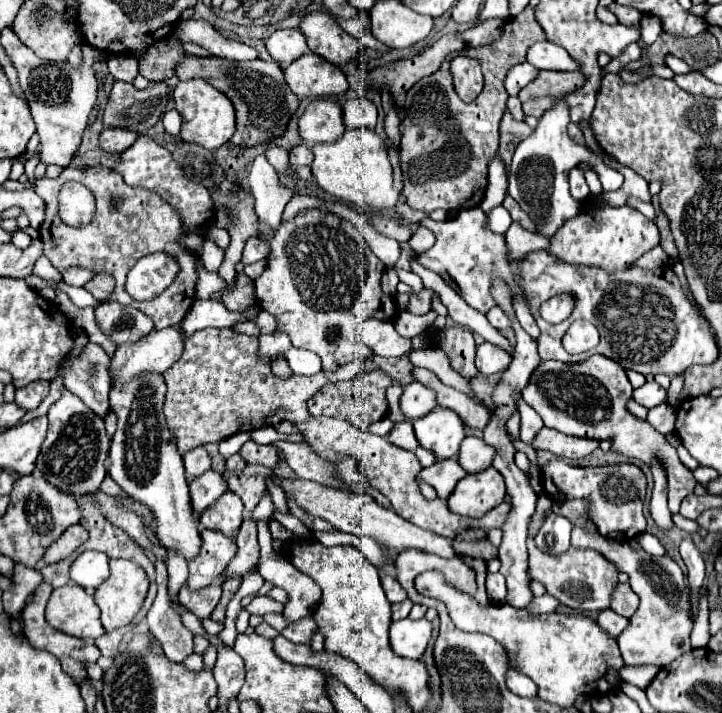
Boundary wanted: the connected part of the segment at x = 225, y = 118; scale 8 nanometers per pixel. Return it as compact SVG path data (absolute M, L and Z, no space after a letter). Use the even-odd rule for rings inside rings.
M202 80L178 82L173 89L172 98L176 100L176 110L182 116L182 140L188 144L198 144L206 150L218 150L236 132L236 116L232 102L214 86Z

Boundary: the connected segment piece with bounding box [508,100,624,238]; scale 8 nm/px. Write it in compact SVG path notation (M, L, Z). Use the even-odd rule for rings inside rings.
M560 100L544 112L538 128L526 140L520 142L510 166L508 194L522 206L530 220L536 222L536 232L546 238L552 238L566 220L578 216L580 212L580 204L570 196L568 186L568 172L574 166L578 166L580 162L589 163L597 173L604 192L618 190L624 181L623 175L604 164L600 155L593 153L586 145L570 140L570 136L566 134L568 124L570 108L566 102Z

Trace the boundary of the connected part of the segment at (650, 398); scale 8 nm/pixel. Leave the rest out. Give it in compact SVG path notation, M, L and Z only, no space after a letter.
M650 380L644 386L640 386L638 390L634 390L634 400L646 408L654 408L654 406L666 402L666 390L660 384L656 384L654 380Z

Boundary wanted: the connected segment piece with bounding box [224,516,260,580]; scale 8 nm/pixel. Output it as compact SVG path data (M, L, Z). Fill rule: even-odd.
M248 516L242 520L240 532L236 534L236 542L238 542L238 552L236 558L232 558L232 562L226 568L224 580L226 578L234 578L234 576L244 576L260 558L260 546L256 540L256 522Z

